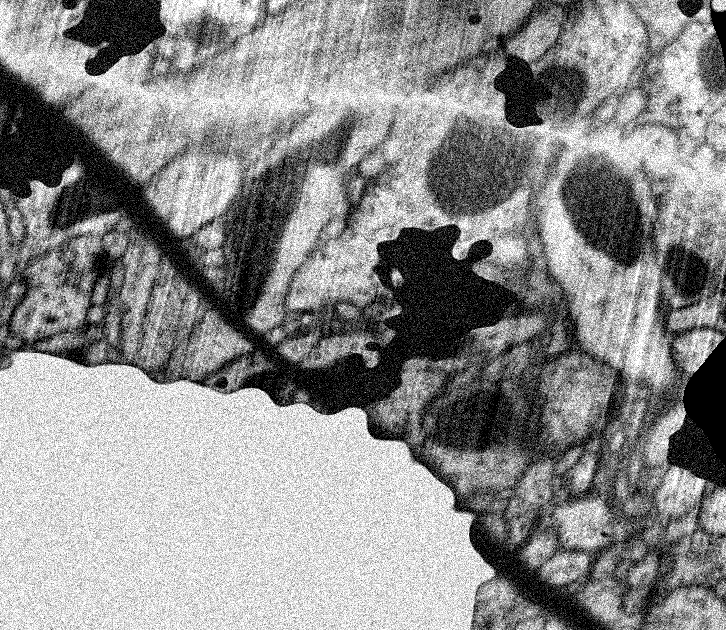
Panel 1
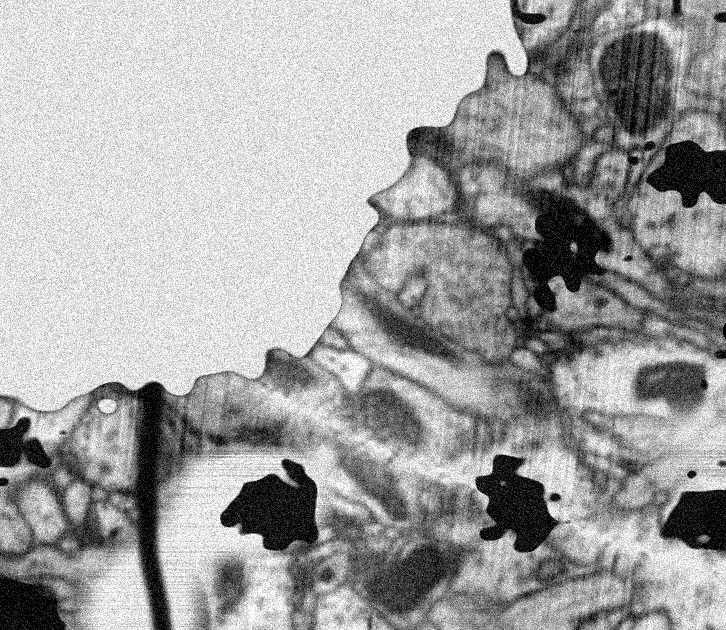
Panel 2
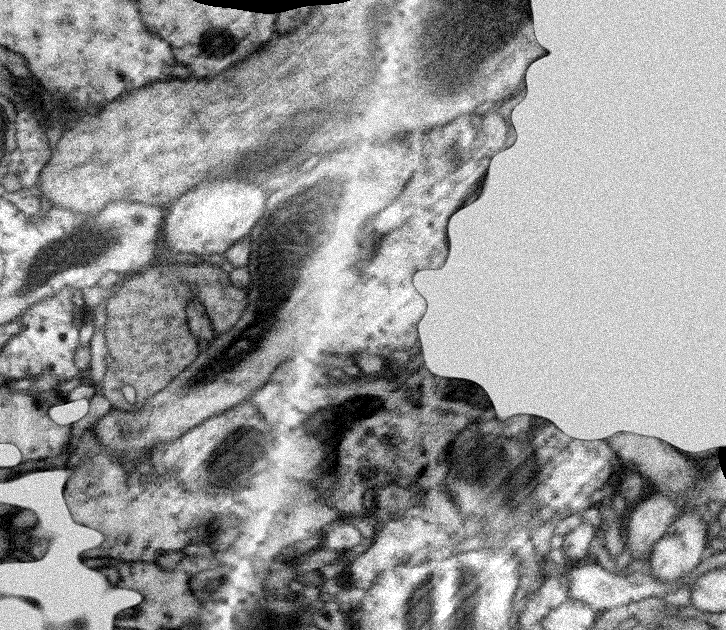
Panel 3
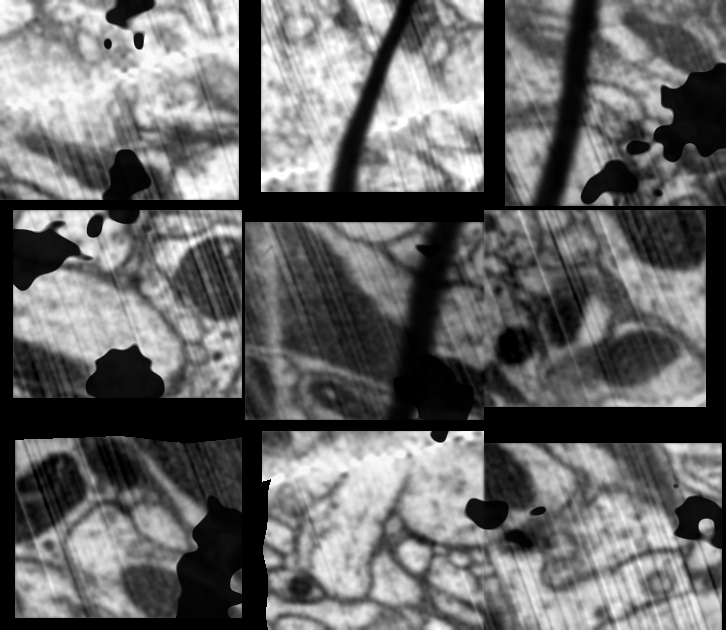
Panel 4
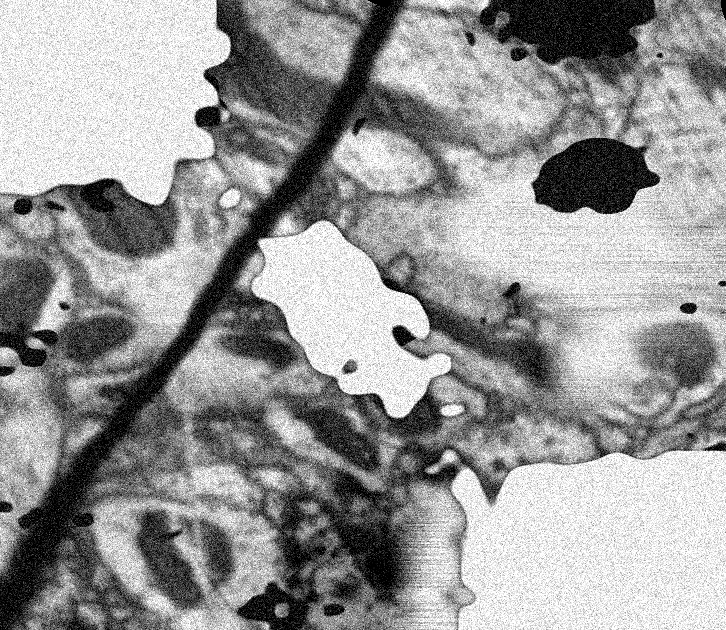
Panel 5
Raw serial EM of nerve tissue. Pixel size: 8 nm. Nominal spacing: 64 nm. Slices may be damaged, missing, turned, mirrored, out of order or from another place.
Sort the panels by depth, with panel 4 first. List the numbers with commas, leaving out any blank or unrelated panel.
4, 5, 2, 3, 1

